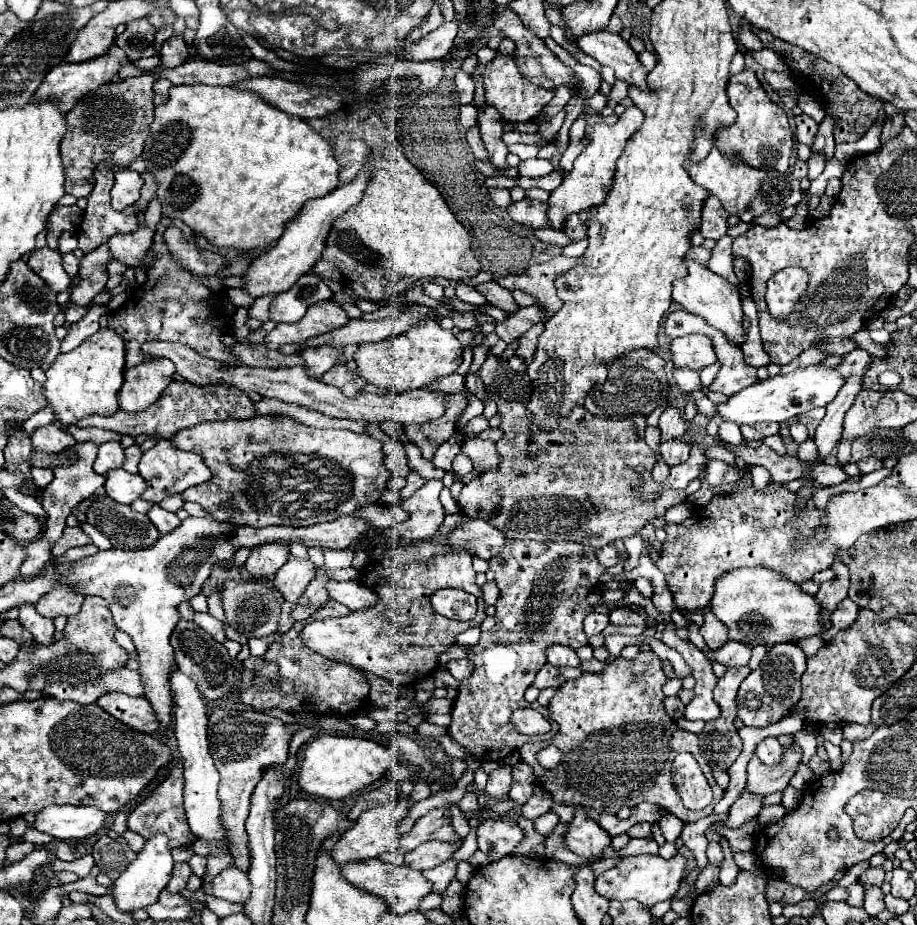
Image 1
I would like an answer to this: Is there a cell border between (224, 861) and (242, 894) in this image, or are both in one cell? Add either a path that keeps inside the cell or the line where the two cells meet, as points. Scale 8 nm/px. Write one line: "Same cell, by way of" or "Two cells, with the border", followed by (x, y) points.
Two cells, with the border (204, 883), (210, 882), (217, 874), (219, 874), (219, 872), (222, 872), (223, 870), (226, 870), (227, 868), (233, 866)

